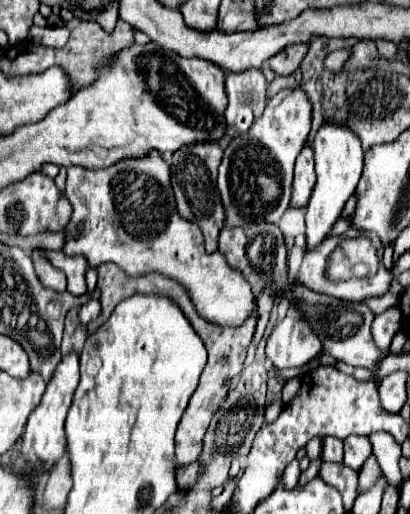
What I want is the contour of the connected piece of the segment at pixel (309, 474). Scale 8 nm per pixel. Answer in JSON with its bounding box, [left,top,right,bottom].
[299,457,323,485]

